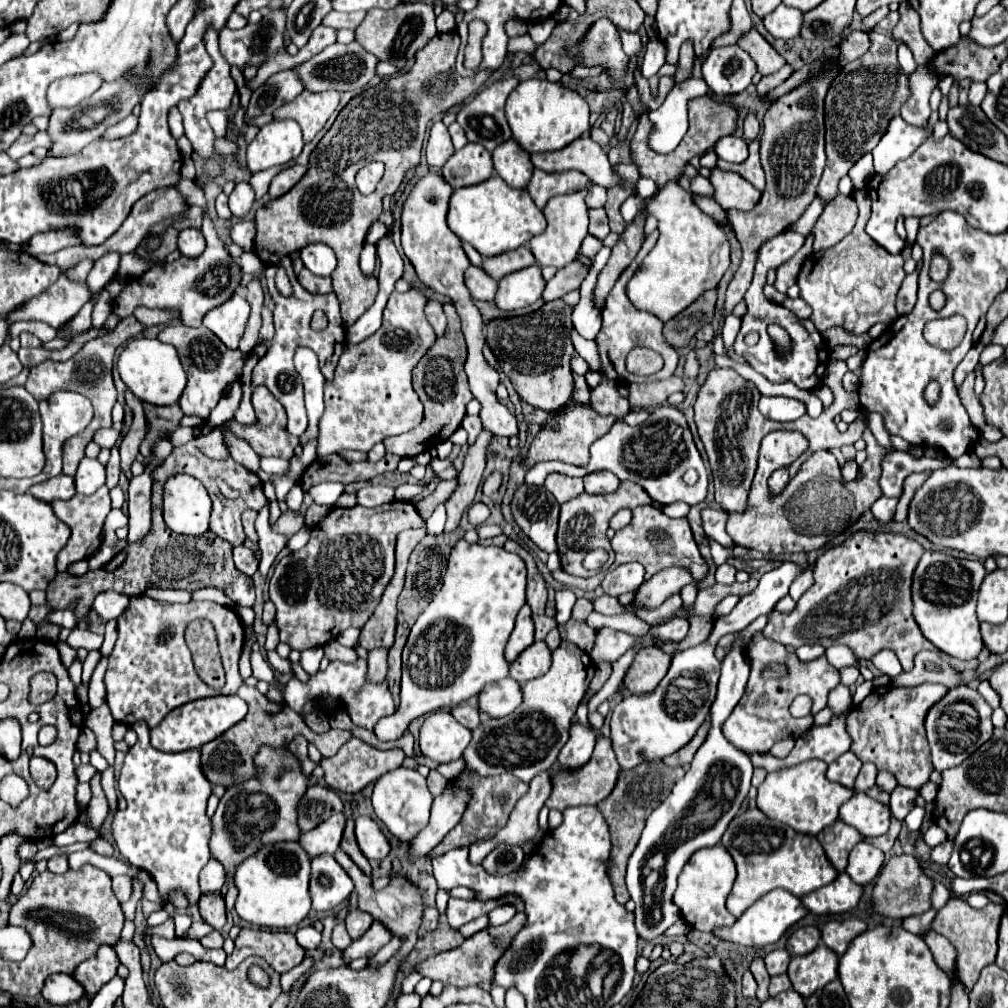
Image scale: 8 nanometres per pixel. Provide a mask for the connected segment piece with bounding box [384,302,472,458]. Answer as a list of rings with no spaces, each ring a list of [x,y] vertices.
[[[450,302],[444,304],[444,312],[448,316],[448,326],[442,338],[438,338],[430,352],[422,356],[420,364],[414,368],[412,376],[412,386],[416,394],[420,396],[420,402],[424,404],[424,420],[418,424],[414,430],[400,434],[400,436],[390,436],[384,440],[386,452],[400,456],[400,458],[414,458],[432,446],[438,444],[442,430],[446,428],[446,438],[452,436],[452,432],[460,426],[464,418],[464,408],[472,400],[472,392],[468,388],[468,380],[464,374],[464,360],[466,360],[466,342],[460,330],[460,318]]]

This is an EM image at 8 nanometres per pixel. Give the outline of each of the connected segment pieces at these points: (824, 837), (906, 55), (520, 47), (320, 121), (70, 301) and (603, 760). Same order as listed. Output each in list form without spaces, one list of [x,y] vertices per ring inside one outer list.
[[[836,820],[832,826],[828,826],[826,830],[822,830],[818,834],[818,840],[828,856],[828,860],[832,862],[832,866],[838,872],[844,872],[846,864],[848,864],[848,854],[850,850],[864,840],[864,836],[854,828],[848,826],[842,820]]]
[[[898,44],[898,62],[900,62],[900,66],[902,66],[902,70],[906,72],[906,74],[912,74],[914,70],[916,70],[916,62],[914,62],[914,58],[912,58],[912,52],[910,52],[910,48],[906,46],[906,44]]]
[[[529,34],[510,38],[508,41],[507,50],[510,53],[524,52],[527,54],[533,54],[538,48],[534,44]]]
[[[328,90],[328,92],[302,92],[296,96],[296,100],[284,104],[274,112],[276,120],[296,120],[302,128],[304,142],[312,142],[314,136],[324,128],[332,112],[340,104],[340,92]]]
[[[60,276],[56,284],[52,284],[46,292],[36,298],[30,298],[26,304],[20,304],[16,310],[6,314],[6,322],[46,322],[52,328],[60,330],[66,322],[70,322],[80,308],[90,300],[90,292],[86,284],[72,284],[66,276]]]
[[[600,736],[596,742],[596,748],[594,748],[594,754],[586,766],[582,766],[576,772],[554,772],[554,788],[552,788],[550,798],[546,800],[546,806],[562,812],[570,806],[598,804],[614,790],[614,784],[618,782],[618,774],[620,774],[620,766],[618,766],[616,754],[612,750],[612,744],[606,736]]]

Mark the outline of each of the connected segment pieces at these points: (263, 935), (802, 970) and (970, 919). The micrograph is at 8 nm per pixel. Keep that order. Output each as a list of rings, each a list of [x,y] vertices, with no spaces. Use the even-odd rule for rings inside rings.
[[[242,928],[236,938],[236,948],[226,958],[224,968],[234,970],[250,954],[262,956],[280,974],[292,970],[304,960],[304,950],[298,946],[294,934]]]
[[[818,946],[806,956],[794,956],[788,968],[792,988],[804,998],[838,978],[838,956],[826,946]]]
[[[950,898],[948,904],[934,918],[932,930],[946,936],[958,952],[952,980],[956,984],[962,984],[968,996],[970,996],[970,988],[974,988],[974,984],[978,982],[980,970],[996,960],[996,938],[998,938],[998,924],[1000,924],[1002,912],[1004,912],[1002,904],[988,904],[984,908],[972,908],[964,898]]]

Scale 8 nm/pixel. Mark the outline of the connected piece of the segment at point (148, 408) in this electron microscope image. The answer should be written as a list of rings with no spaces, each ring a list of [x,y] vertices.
[[[142,404],[144,412],[146,412],[146,420],[148,420],[148,434],[140,446],[140,452],[144,458],[152,456],[152,448],[156,444],[156,440],[160,438],[168,438],[182,420],[182,408],[178,404],[170,404],[170,406],[154,406],[154,404]]]

